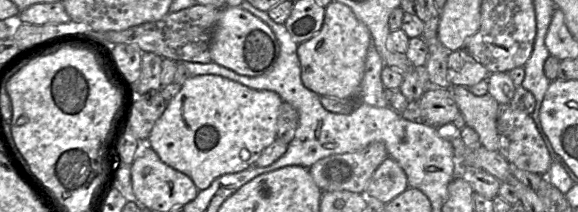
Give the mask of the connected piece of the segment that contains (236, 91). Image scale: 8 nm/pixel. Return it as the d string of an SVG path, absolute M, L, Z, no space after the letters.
M219 75L191 76L181 85L177 94L167 101L164 112L154 123L148 135L150 146L162 162L190 177L197 189L203 190L223 174L255 166L264 150L277 139L282 104L280 95L274 91L252 89Z

